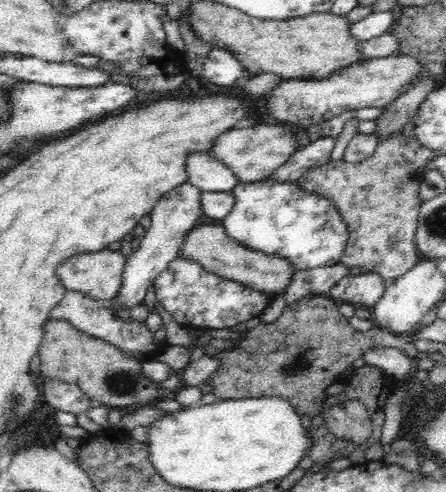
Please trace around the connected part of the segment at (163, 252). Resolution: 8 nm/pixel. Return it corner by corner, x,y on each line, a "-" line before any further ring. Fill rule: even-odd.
186,180
180,187
164,193
151,209
151,227
145,230
145,235
138,245
137,251
133,251
124,264
123,282
118,293
112,301
107,302
111,313
128,316
131,309
143,304
146,293
153,287
154,281
168,269
168,264
177,258
177,253
183,245
186,233
196,227
200,219
199,204
200,190
196,189

